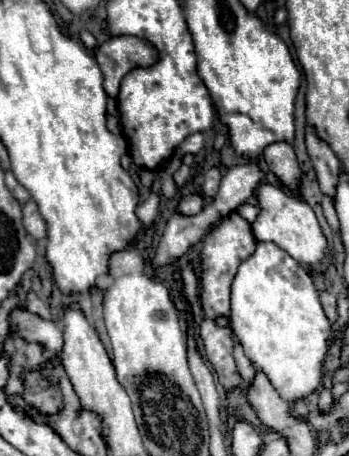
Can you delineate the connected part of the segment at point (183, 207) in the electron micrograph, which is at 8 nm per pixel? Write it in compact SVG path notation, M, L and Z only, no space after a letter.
M184 196L176 208L176 212L184 214L184 216L194 216L200 210L202 210L202 198L200 196Z

